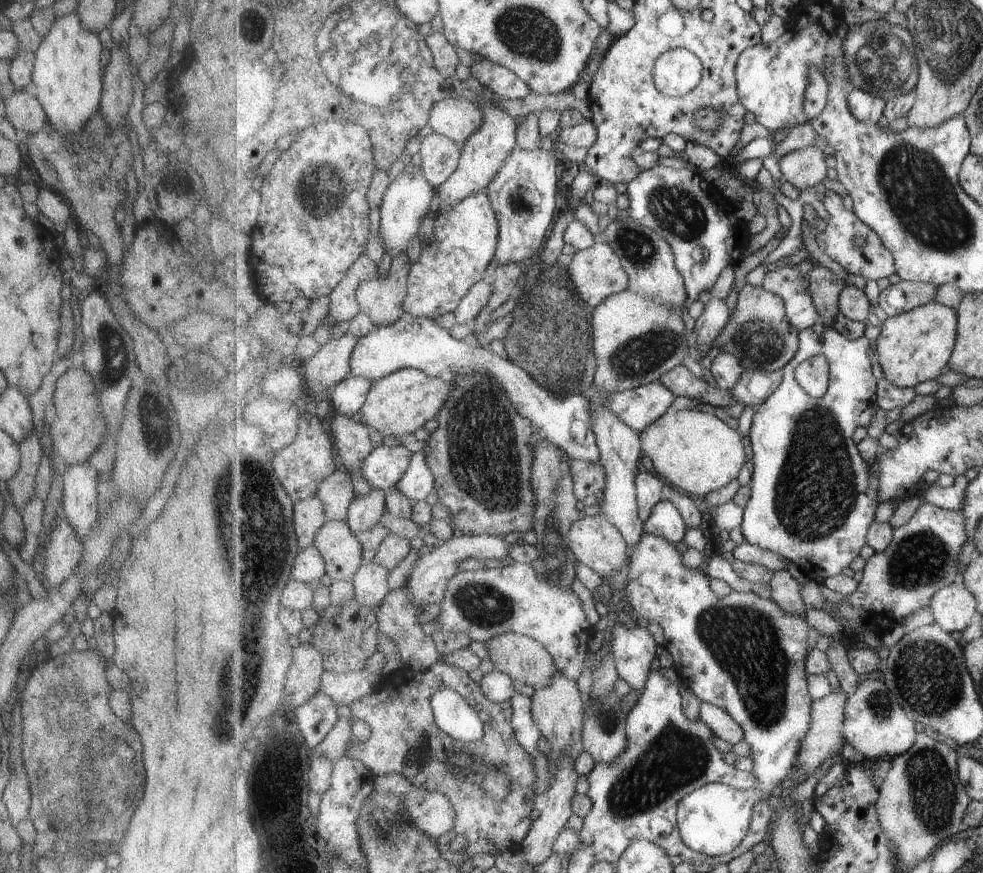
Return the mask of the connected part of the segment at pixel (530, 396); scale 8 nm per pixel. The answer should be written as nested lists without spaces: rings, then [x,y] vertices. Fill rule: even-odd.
[[[406,312],[392,325],[379,324],[357,341],[351,357],[351,376],[373,382],[402,368],[419,369],[430,377],[455,378],[457,375],[470,375],[474,372],[489,375],[495,382],[502,384],[520,414],[529,419],[543,436],[567,453],[573,461],[600,464],[600,448],[592,425],[593,417],[588,399],[580,393],[570,395],[548,389],[539,384],[530,372],[517,366],[517,362],[509,362],[488,347],[482,347],[470,339],[460,341],[452,335],[450,329],[442,328],[433,319],[416,317]]]

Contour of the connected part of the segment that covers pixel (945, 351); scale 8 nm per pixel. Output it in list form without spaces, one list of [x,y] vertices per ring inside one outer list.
[[[933,301],[909,312],[888,317],[874,349],[878,352],[877,369],[890,383],[915,388],[925,380],[936,380],[950,368],[958,335],[958,312]]]

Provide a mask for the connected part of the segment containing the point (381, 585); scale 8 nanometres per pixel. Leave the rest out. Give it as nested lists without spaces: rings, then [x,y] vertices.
[[[372,560],[363,563],[353,580],[355,600],[376,610],[389,594],[389,572],[383,565]]]

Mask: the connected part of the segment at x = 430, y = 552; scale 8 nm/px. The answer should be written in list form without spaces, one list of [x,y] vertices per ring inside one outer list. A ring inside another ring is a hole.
[[[454,535],[438,545],[423,544],[419,549],[418,560],[406,580],[412,594],[412,602],[420,607],[425,604],[440,604],[443,600],[447,582],[453,578],[459,570],[459,564],[467,558],[477,560],[503,560],[510,556],[511,545],[501,535]]]

